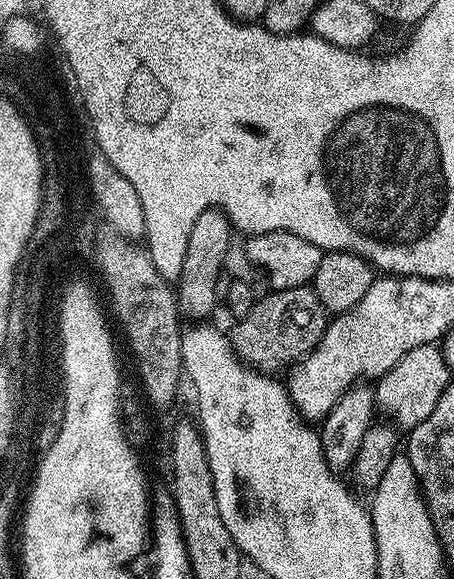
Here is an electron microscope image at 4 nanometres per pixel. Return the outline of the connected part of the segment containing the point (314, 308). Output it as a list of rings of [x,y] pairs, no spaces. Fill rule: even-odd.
[[[311,285],[276,289],[267,291],[264,297],[262,294],[251,310],[236,320],[239,322],[229,329],[229,340],[244,365],[264,375],[275,375],[278,369],[286,370],[311,354],[325,335],[328,320],[327,308],[317,299]]]

